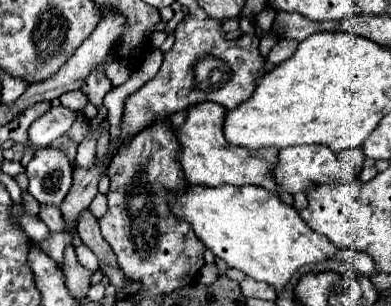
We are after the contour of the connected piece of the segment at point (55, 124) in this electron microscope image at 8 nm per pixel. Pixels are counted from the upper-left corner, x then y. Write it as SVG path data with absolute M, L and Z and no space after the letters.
M64 106L50 108L50 112L46 112L36 122L32 122L32 126L28 130L32 146L36 146L36 148L50 146L56 138L64 136L70 130L74 120L76 120L74 110L64 108Z

